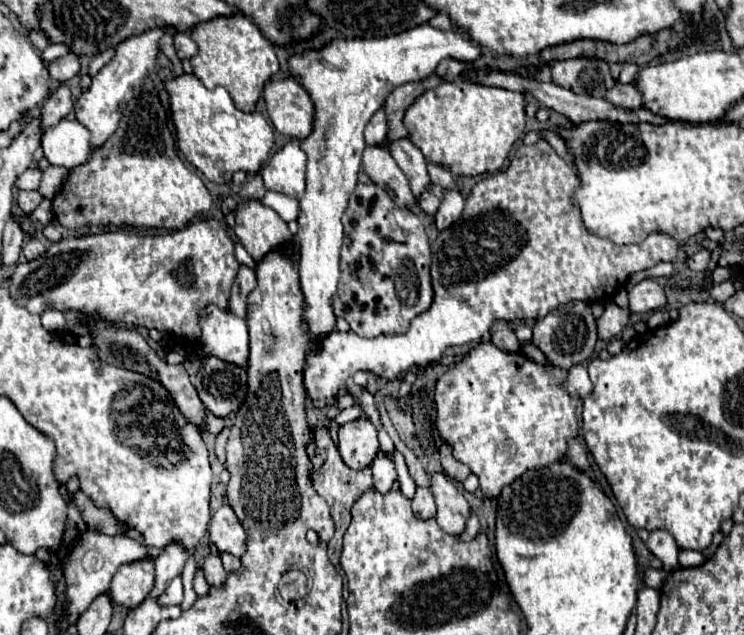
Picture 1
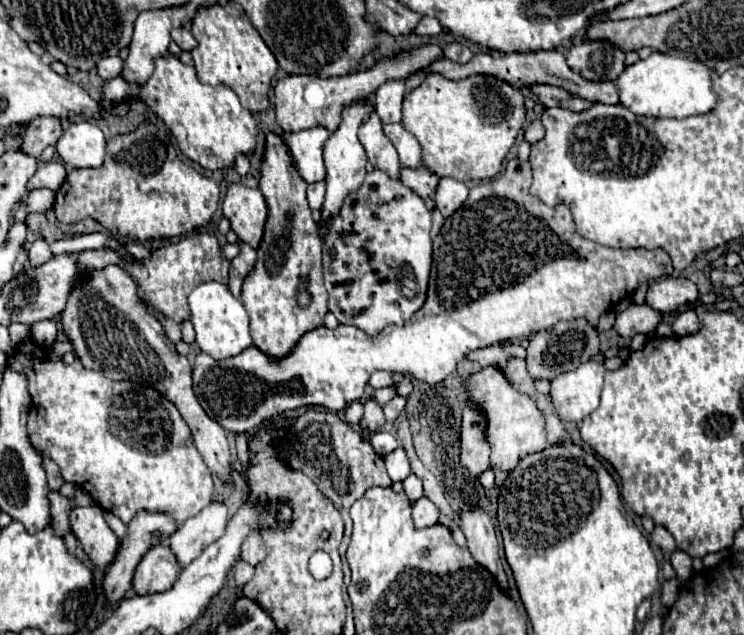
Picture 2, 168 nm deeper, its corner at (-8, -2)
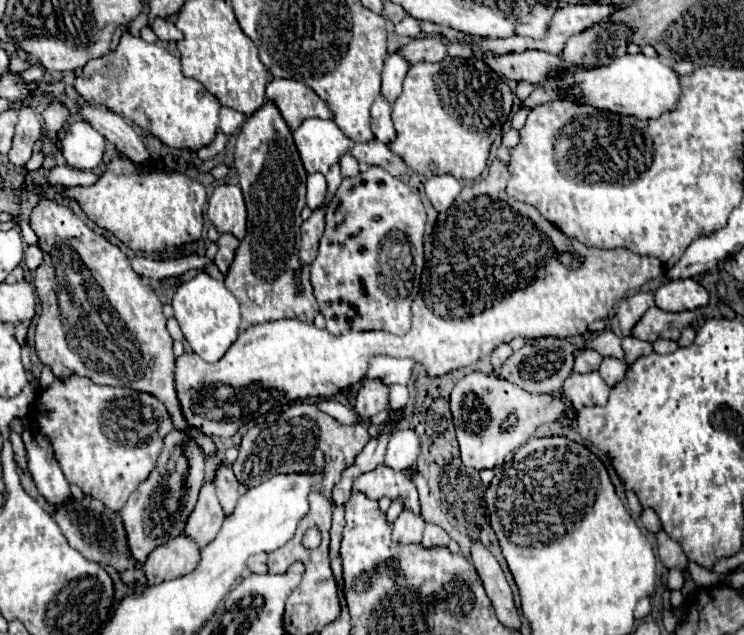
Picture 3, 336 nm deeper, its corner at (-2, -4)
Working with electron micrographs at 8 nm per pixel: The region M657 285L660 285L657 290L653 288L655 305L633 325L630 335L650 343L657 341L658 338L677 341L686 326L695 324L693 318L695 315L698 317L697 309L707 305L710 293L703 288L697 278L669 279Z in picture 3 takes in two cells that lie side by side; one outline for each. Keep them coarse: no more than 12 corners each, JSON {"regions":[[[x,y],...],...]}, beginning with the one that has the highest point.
{"regions":[[[697,278],[669,279],[653,288],[664,312],[697,311],[710,293]],[[654,305],[630,335],[650,343],[677,341],[697,311],[664,312]]]}

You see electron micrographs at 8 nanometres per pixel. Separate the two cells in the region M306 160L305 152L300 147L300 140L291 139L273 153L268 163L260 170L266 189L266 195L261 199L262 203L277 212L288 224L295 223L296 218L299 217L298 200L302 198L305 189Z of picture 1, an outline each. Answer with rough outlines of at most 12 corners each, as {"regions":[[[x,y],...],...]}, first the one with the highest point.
{"regions":[[[300,140],[260,170],[266,191],[301,199],[306,160]],[[275,191],[261,199],[285,223],[299,217],[298,200]]]}

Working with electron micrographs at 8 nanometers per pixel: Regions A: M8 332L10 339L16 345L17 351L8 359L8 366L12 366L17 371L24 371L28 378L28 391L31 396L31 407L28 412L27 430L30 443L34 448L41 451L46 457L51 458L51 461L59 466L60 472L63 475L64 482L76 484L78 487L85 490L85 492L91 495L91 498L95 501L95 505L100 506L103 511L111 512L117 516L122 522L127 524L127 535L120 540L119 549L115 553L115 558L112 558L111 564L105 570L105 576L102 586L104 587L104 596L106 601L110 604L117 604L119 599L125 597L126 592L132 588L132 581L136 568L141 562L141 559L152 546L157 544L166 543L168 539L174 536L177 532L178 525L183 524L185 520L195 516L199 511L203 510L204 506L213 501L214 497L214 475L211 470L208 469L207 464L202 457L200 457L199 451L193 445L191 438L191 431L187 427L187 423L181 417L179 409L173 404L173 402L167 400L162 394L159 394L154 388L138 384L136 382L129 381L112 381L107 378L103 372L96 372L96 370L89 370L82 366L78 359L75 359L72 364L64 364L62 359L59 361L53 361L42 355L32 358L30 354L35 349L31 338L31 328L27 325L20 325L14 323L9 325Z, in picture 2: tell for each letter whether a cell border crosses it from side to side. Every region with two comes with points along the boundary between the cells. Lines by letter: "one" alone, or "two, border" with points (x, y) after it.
A: two, border (126, 523), (139, 509), (144, 509), (150, 511), (161, 510), (168, 513), (178, 524)

